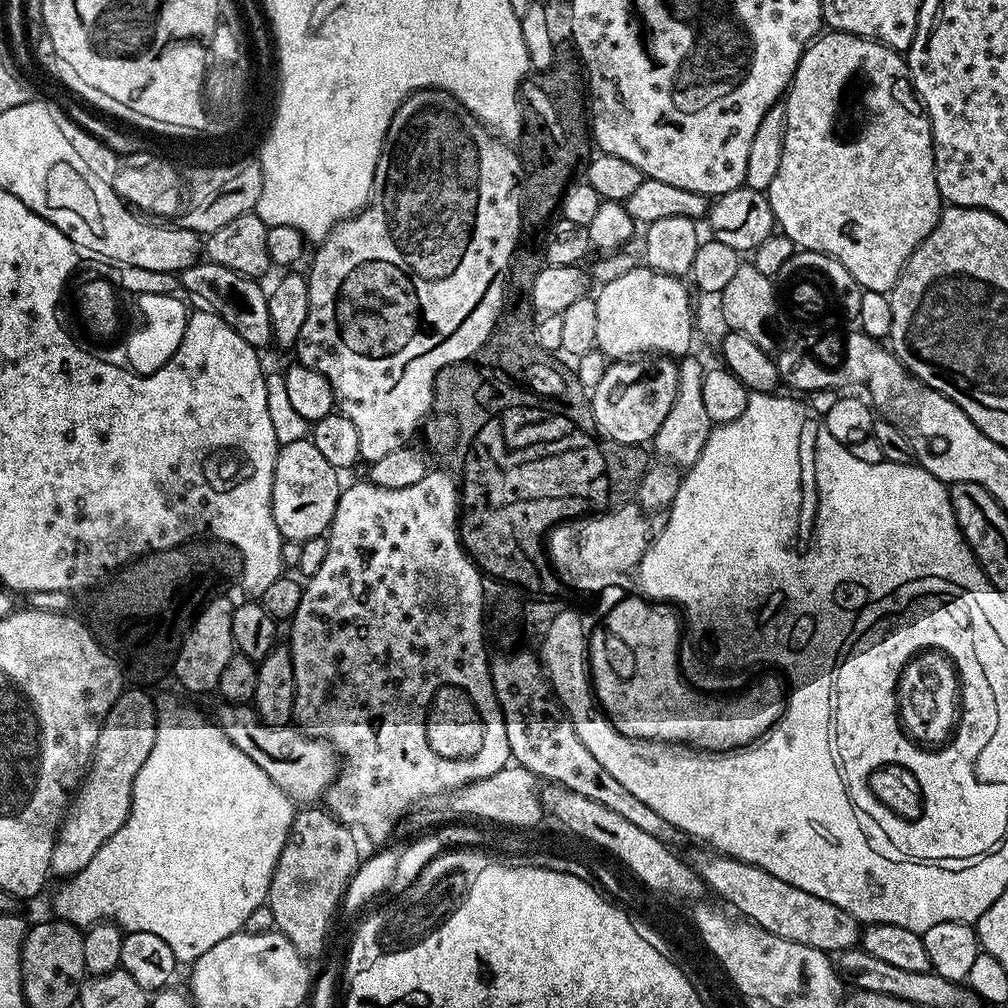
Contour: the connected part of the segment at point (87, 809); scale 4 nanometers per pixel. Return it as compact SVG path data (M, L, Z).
M140 686L131 687L125 687L114 706L110 706L110 714L106 714L102 722L98 742L92 751L92 763L76 789L68 811L64 813L52 851L53 877L77 876L90 863L90 858L94 858L94 854L102 850L107 840L114 838L114 834L122 830L130 814L134 778L138 778L142 762L146 762L146 758L150 758L150 750L154 750L158 719L158 707L144 693L147 691Z

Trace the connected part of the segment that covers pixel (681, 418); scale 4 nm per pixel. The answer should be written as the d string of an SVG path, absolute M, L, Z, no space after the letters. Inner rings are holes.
M695 354L679 357L676 369L678 370L678 390L674 394L674 406L670 406L670 414L666 414L666 422L658 426L656 435L652 437L651 447L656 447L656 452L661 461L667 462L677 469L687 470L694 462L698 462L698 454L702 454L702 446L706 446L706 438L714 427L710 414L706 414L706 405L702 398L702 378L706 371L703 364Z

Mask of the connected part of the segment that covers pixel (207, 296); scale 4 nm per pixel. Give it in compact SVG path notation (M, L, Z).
M211 262L191 264L179 273L178 284L192 296L201 300L201 305L215 311L251 348L264 350L273 343L270 310L268 309L267 291L260 289L259 279L243 276L234 270L226 270L226 266L218 266Z

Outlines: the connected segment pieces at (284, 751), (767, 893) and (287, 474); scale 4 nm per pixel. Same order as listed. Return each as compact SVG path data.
M221 703L218 723L220 729L246 754L270 774L271 780L278 785L278 790L286 794L293 802L300 806L312 806L316 800L327 793L330 785L336 780L342 763L335 748L326 740L317 740L308 736L292 724L286 726L270 726L261 720L255 707L248 704Z
M712 850L696 852L690 863L705 889L713 888L728 904L733 904L741 912L745 921L757 924L765 932L778 934L778 938L790 938L790 942L802 942L802 946L814 946L829 954L839 954L848 948L855 948L862 940L862 925L842 906L826 902L826 898L814 898L774 874L766 874L753 864L735 860L732 856L717 854Z
M311 439L279 445L272 483L272 513L285 540L309 542L315 536L323 537L332 527L342 491L342 483L336 476L339 476L337 469L332 468L326 458L322 458L318 446L314 446Z

